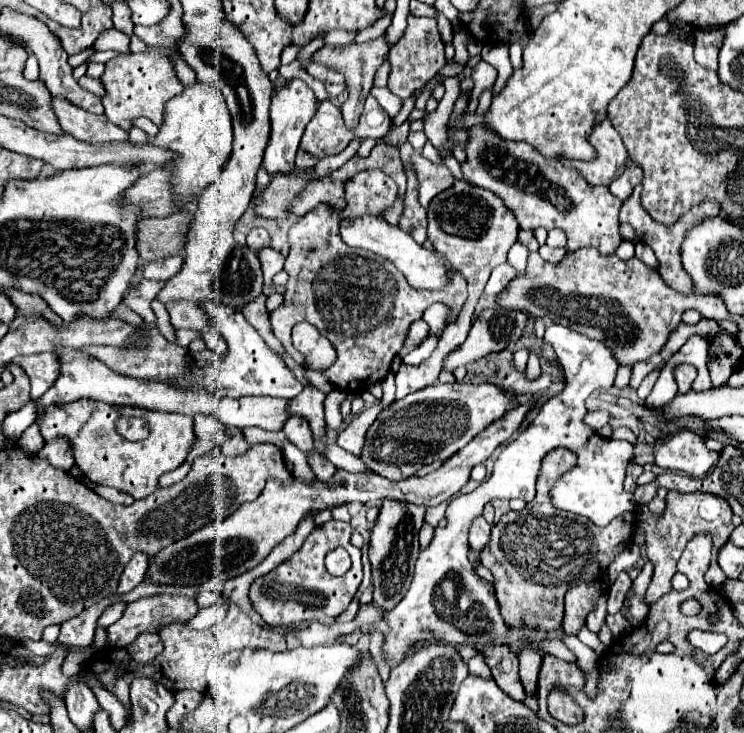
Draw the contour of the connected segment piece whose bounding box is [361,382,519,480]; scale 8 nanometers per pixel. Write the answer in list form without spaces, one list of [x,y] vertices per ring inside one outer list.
[[[491,382],[481,384],[433,384],[417,390],[403,400],[389,404],[367,432],[361,460],[379,476],[403,480],[413,476],[421,466],[435,460],[447,460],[459,448],[469,444],[481,430],[503,418],[519,406],[513,390],[503,390]]]

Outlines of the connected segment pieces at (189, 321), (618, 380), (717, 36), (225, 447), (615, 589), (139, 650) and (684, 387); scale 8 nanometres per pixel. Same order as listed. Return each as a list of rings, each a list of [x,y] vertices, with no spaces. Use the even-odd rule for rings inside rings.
[[[175,300],[173,304],[167,304],[167,312],[171,316],[173,328],[187,328],[187,330],[203,330],[207,322],[207,316],[197,308],[193,302],[185,300]]]
[[[620,365],[616,374],[614,385],[618,388],[624,388],[629,385],[632,373],[632,367]]]
[[[723,28],[695,30],[695,62],[703,68],[717,70],[717,52],[723,40]]]
[[[229,428],[229,440],[218,448],[225,456],[237,456],[243,450],[247,450],[247,444],[243,442],[243,436],[241,436],[239,428]]]
[[[621,572],[619,576],[617,576],[617,580],[611,584],[611,588],[609,588],[609,600],[607,600],[607,610],[611,612],[611,614],[617,614],[619,610],[621,610],[621,606],[623,606],[623,600],[625,600],[625,594],[627,594],[627,590],[631,588],[631,578],[629,578],[629,574],[627,572]]]
[[[143,632],[137,636],[135,642],[131,642],[127,646],[127,652],[133,656],[133,660],[137,662],[149,662],[153,660],[159,652],[163,650],[163,642],[157,634],[151,634],[151,632]]]
[[[689,364],[677,366],[675,368],[675,380],[677,380],[677,386],[679,386],[679,394],[687,394],[691,390],[691,384],[693,384],[695,378],[697,378],[695,366],[689,366]]]

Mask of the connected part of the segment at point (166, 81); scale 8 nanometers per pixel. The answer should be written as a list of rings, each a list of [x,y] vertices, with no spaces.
[[[157,52],[123,54],[117,56],[117,60],[109,60],[105,64],[105,74],[101,76],[101,82],[107,90],[107,94],[103,96],[105,116],[123,130],[129,130],[131,120],[139,116],[145,116],[153,124],[161,126],[165,102],[183,90],[183,84],[179,82],[179,78],[175,78],[171,62]]]

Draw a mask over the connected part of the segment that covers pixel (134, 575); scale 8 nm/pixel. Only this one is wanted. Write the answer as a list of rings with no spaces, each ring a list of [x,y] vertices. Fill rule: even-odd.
[[[137,552],[125,566],[121,578],[119,578],[119,588],[117,588],[117,594],[123,594],[123,592],[129,592],[133,590],[137,584],[143,582],[143,574],[147,570],[147,554],[145,552]]]

